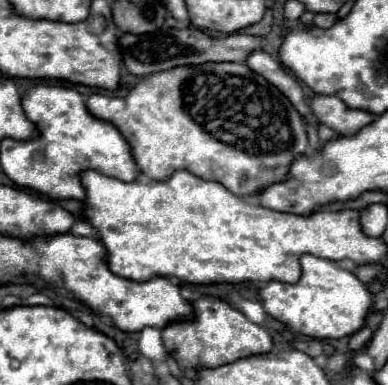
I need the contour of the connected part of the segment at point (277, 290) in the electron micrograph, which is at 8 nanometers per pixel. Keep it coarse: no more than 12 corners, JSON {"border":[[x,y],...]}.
{"border":[[302,254],[296,284],[258,290],[266,314],[318,340],[358,332],[372,306],[352,272]]}

